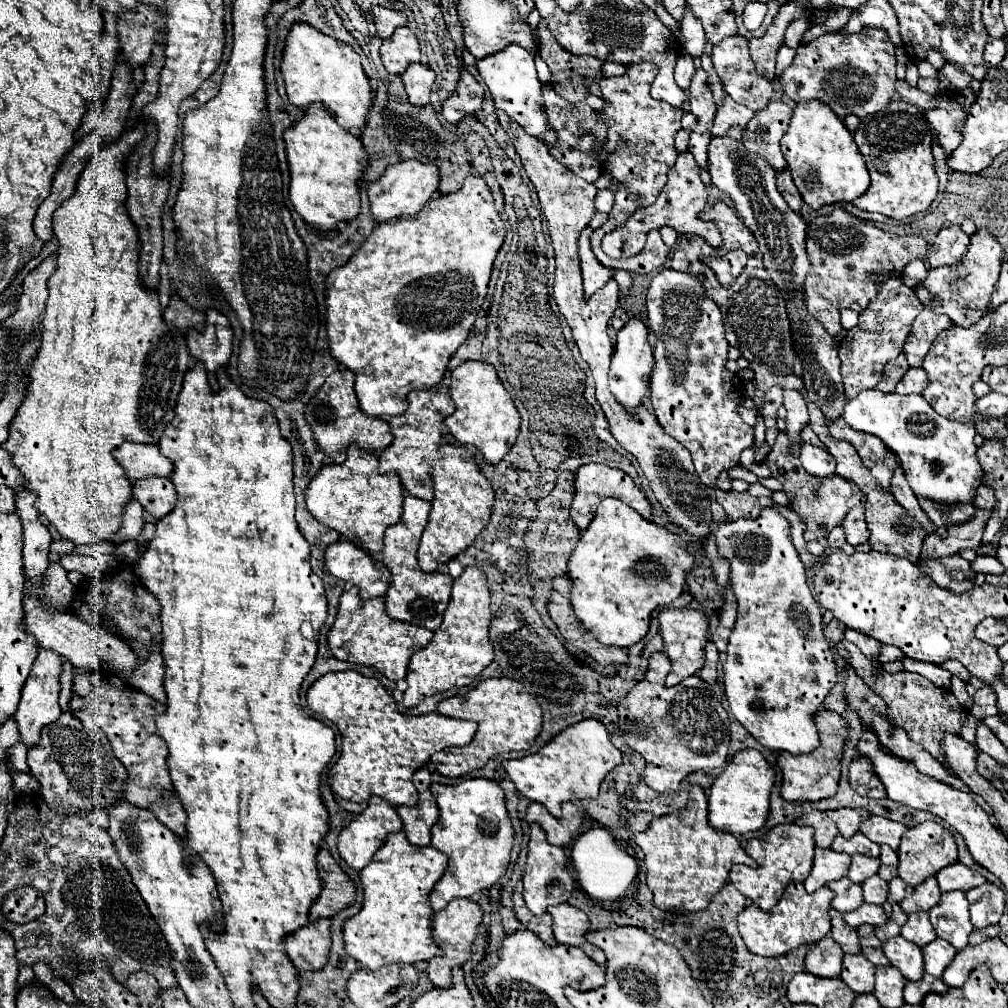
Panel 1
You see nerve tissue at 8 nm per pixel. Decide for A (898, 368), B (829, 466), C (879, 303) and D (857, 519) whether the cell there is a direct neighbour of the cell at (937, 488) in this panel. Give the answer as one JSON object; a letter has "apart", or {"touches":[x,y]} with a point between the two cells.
{"A":{"touches":[884,391]},"B":"apart","C":{"touches":[861,391]},"D":"apart"}

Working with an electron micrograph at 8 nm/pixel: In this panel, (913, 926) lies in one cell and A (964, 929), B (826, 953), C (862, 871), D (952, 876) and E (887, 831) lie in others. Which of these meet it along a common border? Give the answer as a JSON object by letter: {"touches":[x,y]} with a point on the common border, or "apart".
{"A":{"touches":[931,925]},"B":"apart","C":"apart","D":"apart","E":"apart"}

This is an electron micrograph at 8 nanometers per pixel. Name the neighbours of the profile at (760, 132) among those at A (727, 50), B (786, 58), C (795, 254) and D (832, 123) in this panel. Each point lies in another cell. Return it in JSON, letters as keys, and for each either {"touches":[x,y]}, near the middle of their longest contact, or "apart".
{"A":{"touches":[764,106]},"B":"apart","C":{"touches":[755,154]},"D":{"touches":[781,139]}}

